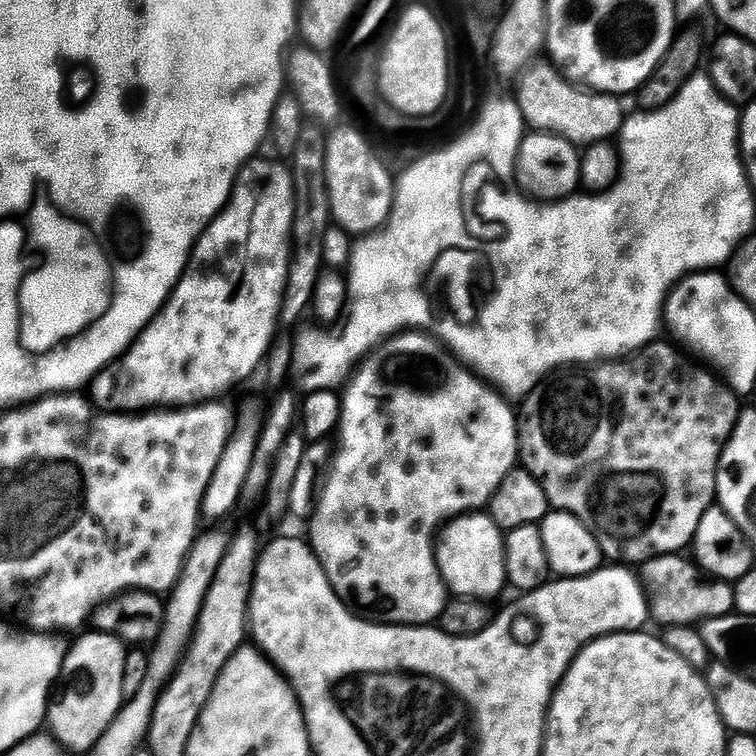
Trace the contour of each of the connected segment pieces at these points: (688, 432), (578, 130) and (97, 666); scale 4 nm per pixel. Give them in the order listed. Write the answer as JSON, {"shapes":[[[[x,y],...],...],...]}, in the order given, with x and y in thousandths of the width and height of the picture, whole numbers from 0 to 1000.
{"shapes":[[[[864,452],[856,455],[853,460],[848,460],[845,466],[840,467],[835,474],[816,474],[812,476],[802,476],[798,479],[790,479],[779,481],[776,484],[763,485],[761,489],[741,489],[734,495],[720,499],[716,503],[714,509],[708,513],[701,522],[694,524],[690,533],[685,540],[685,560],[688,563],[688,607],[687,612],[701,627],[706,627],[706,632],[712,632],[712,638],[717,643],[717,648],[722,648],[722,659],[726,668],[734,676],[753,677],[759,685],[765,685],[765,690],[770,690],[770,696],[775,696],[775,701],[780,701],[780,706],[786,706],[786,712],[791,717],[791,722],[799,729],[800,737],[806,742],[819,743],[825,749],[843,749],[841,746],[852,746],[856,741],[862,741],[853,749],[852,757],[849,755],[849,771],[852,782],[857,784],[857,802],[860,806],[860,815],[864,821],[869,820],[873,828],[882,828],[890,831],[892,828],[907,828],[914,825],[917,828],[930,827],[933,820],[943,820],[951,815],[967,815],[974,810],[974,780],[972,776],[964,769],[950,767],[946,765],[938,765],[914,739],[910,741],[868,741],[872,735],[884,735],[888,730],[899,730],[905,724],[914,721],[921,712],[921,702],[923,701],[923,690],[929,690],[929,680],[934,680],[934,675],[939,675],[944,669],[944,657],[947,653],[947,618],[952,614],[952,602],[958,599],[958,589],[962,587],[963,581],[968,578],[968,570],[971,563],[976,558],[981,544],[980,530],[976,528],[972,519],[952,501],[951,497],[943,495],[935,485],[927,484],[925,480],[917,479],[898,459],[888,460],[884,455],[873,455],[874,452]]],[[[705,83],[692,91],[688,118],[680,122],[700,171],[741,180],[763,193],[796,190],[819,181],[820,169],[828,157],[819,126],[774,119],[758,111],[729,83],[714,83]]],[[[116,835],[104,843],[107,847],[95,858],[89,858],[79,888],[82,903],[77,919],[65,930],[61,948],[62,967],[75,985],[83,993],[86,989],[90,995],[106,997],[116,996],[131,981],[167,930],[161,918],[165,848],[152,839]]]]}

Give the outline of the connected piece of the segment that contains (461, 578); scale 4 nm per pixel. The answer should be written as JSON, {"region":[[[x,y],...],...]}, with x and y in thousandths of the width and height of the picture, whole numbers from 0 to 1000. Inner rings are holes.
{"region":[[[615,680],[593,689],[577,720],[577,747],[599,790],[647,796],[669,778],[667,712],[668,705],[646,680]]]}

